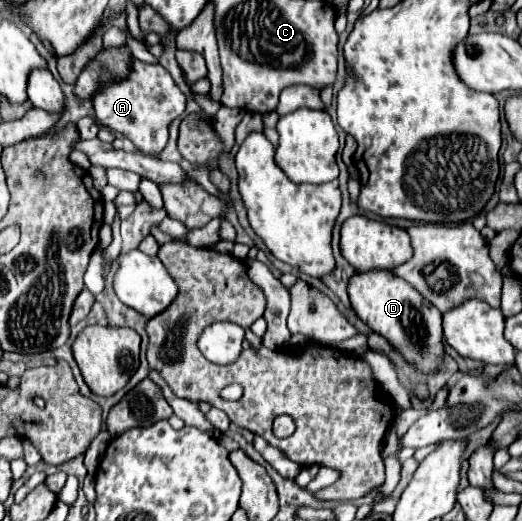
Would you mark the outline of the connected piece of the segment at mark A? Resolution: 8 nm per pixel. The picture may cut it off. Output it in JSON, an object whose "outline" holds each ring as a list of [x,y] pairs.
{"outline":[[[135,60],[135,68],[127,76],[127,82],[117,84],[105,78],[105,88],[95,96],[93,106],[97,120],[103,126],[129,138],[139,152],[157,158],[167,144],[169,122],[179,114],[183,114],[185,110],[185,96],[175,86],[173,78],[163,66],[159,64],[149,66],[145,62]]]}

